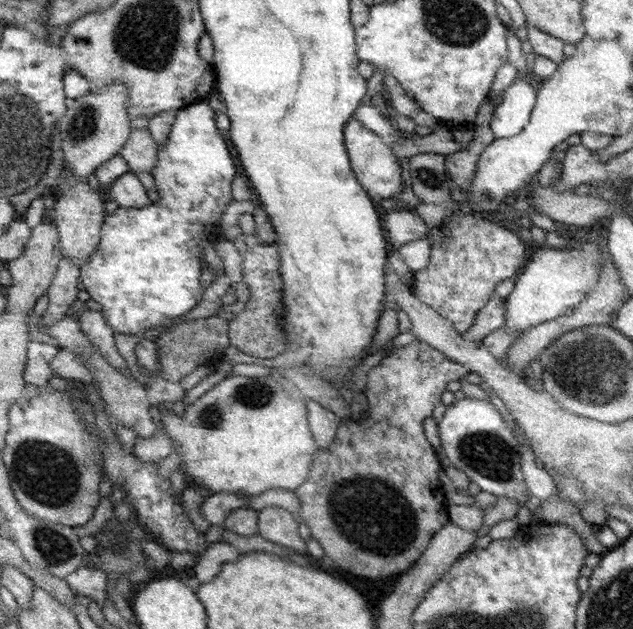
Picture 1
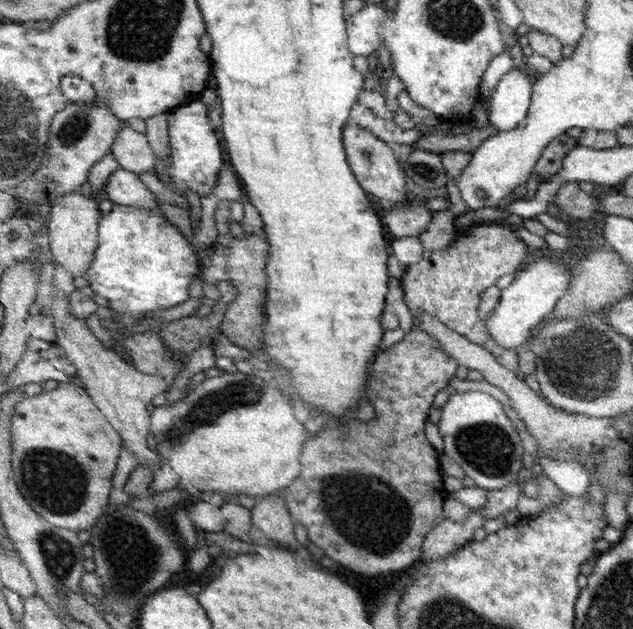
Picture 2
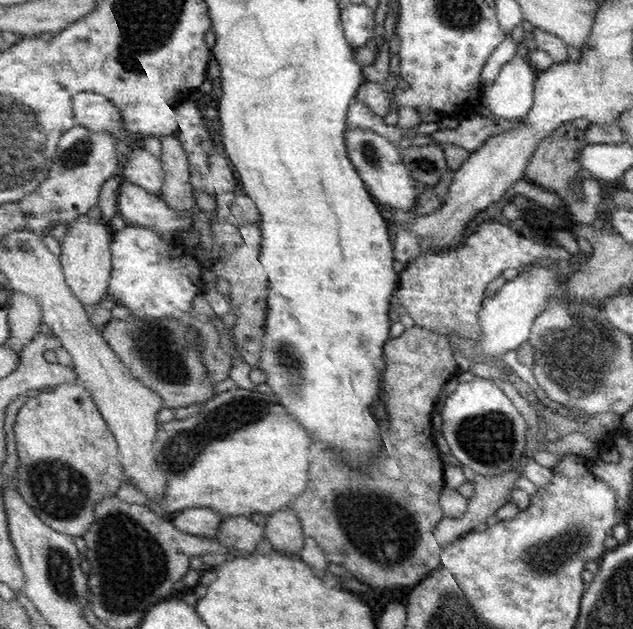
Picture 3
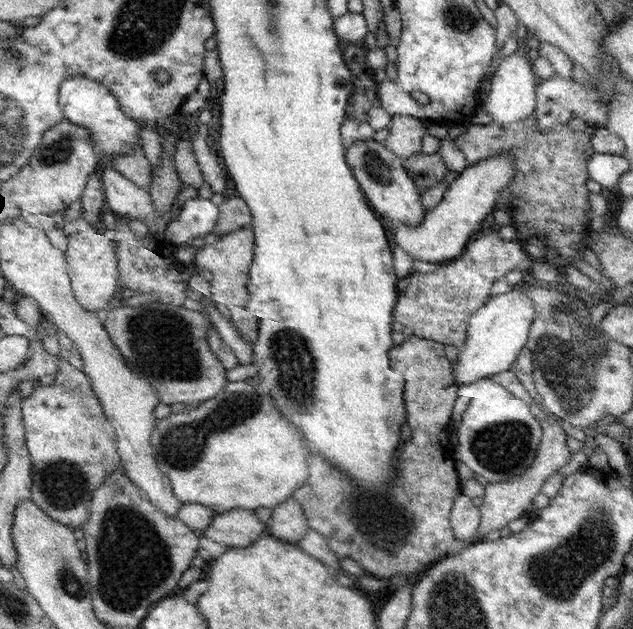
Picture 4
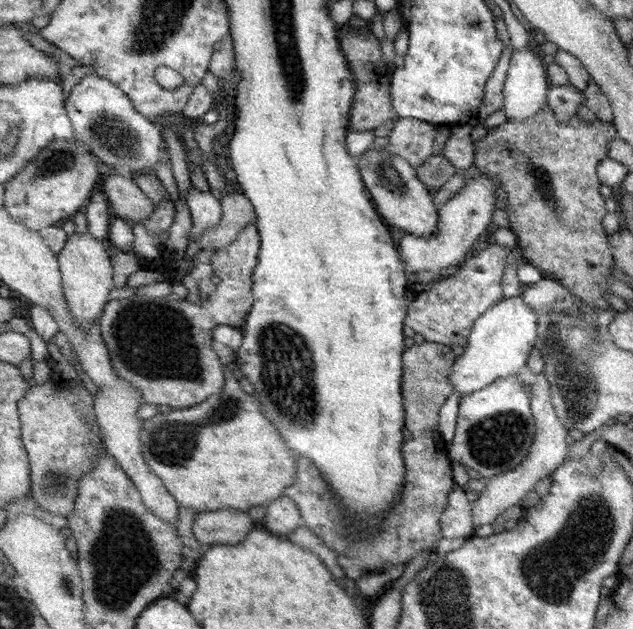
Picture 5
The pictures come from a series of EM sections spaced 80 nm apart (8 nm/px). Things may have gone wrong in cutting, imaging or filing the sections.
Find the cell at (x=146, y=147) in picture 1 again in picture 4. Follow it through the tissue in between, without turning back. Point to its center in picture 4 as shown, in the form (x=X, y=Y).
(x=134, y=166)

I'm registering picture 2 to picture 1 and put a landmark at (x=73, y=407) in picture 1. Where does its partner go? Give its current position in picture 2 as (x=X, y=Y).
(x=78, y=411)

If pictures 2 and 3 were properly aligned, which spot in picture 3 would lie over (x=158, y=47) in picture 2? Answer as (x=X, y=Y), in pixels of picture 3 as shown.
(x=158, y=41)

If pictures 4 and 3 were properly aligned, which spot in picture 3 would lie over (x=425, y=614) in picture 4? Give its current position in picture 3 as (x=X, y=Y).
(x=422, y=621)

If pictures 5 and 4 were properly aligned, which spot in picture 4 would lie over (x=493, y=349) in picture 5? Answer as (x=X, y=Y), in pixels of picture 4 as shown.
(x=485, y=346)

